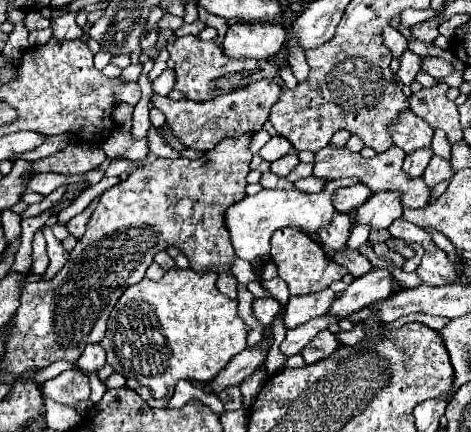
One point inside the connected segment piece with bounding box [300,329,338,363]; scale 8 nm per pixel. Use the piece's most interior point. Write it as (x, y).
(324, 343)

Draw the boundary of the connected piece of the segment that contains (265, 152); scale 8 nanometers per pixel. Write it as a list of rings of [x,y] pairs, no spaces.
[[[272,137],[262,149],[260,149],[260,157],[264,159],[264,161],[276,161],[276,159],[280,159],[282,155],[286,155],[286,153],[290,153],[290,151],[294,151],[294,147],[290,145],[290,141],[286,141],[284,137]]]

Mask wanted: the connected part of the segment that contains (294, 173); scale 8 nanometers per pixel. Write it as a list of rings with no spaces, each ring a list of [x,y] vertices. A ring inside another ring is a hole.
[[[298,163],[298,165],[288,173],[288,177],[286,177],[286,179],[294,183],[294,181],[298,181],[298,179],[310,177],[310,175],[312,175],[312,167],[314,167],[312,163]]]

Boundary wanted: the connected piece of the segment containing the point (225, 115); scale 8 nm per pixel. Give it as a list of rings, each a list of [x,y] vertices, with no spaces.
[[[258,81],[254,85],[248,85],[246,89],[238,89],[238,93],[216,97],[214,101],[204,101],[204,103],[196,103],[188,99],[172,101],[168,97],[152,93],[150,103],[166,115],[166,127],[170,129],[170,135],[174,135],[184,147],[192,147],[196,151],[210,151],[222,139],[260,131],[270,117],[272,105],[280,97],[280,89],[282,87],[278,83]]]

